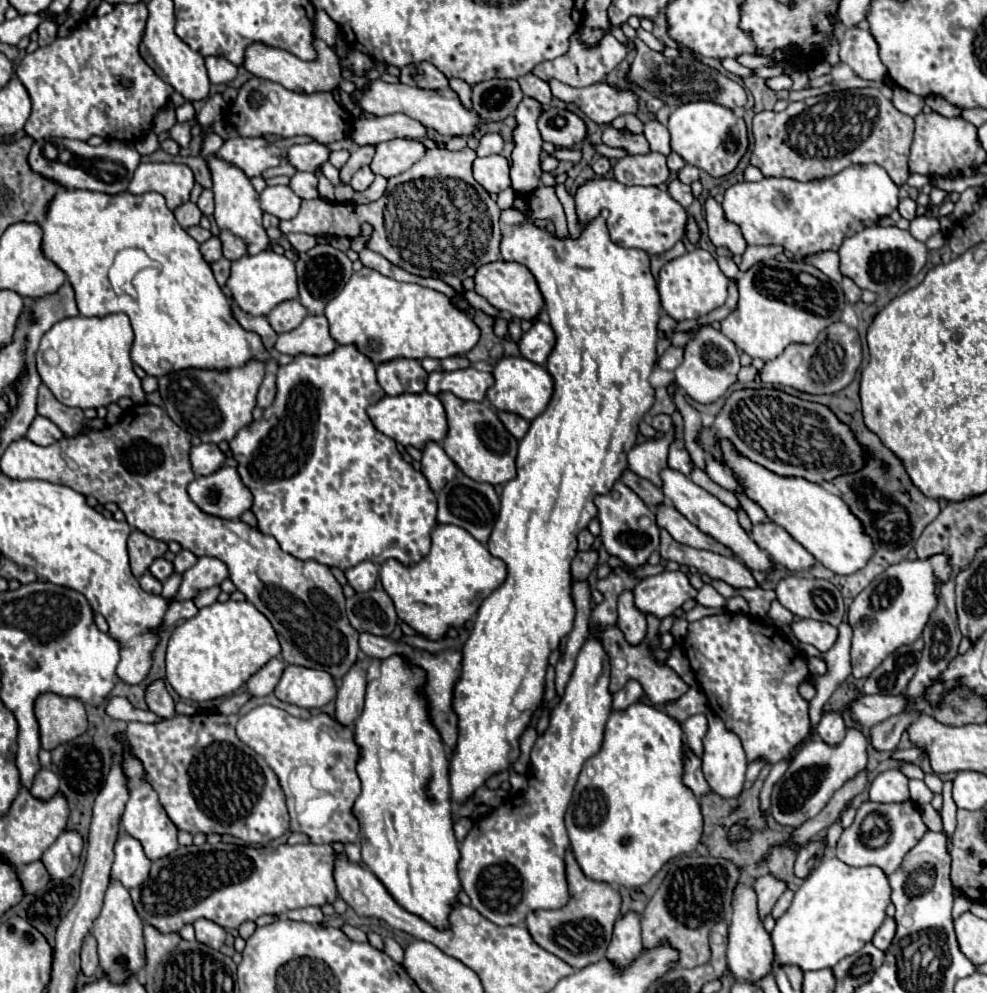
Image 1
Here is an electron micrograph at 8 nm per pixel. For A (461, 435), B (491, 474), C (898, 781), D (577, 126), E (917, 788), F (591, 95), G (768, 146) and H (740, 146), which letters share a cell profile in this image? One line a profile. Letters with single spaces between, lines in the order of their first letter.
A B
C
D
E
F
G
H

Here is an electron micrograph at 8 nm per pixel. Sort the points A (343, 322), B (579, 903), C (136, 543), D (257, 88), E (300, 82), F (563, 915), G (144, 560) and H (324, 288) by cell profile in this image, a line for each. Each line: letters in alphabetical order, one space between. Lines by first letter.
A
B F
C G
D
E
H

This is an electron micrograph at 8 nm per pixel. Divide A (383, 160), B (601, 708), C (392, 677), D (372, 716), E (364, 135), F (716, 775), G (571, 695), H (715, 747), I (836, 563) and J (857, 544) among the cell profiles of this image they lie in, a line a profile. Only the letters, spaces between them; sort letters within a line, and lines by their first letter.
A
B G
C D
E
F H
I J

